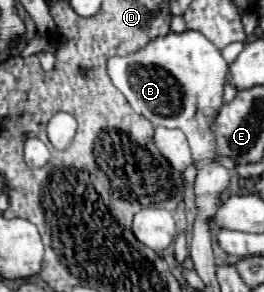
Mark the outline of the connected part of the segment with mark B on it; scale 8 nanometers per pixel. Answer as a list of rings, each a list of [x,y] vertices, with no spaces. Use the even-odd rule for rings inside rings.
[[[171,31],[165,37],[155,37],[137,53],[111,57],[107,69],[113,85],[127,97],[137,113],[147,117],[155,127],[175,127],[187,135],[193,153],[193,165],[197,169],[193,183],[197,205],[195,225],[209,225],[211,229],[211,219],[215,217],[221,195],[227,191],[233,175],[233,171],[219,165],[215,133],[211,129],[219,109],[223,107],[223,87],[227,77],[227,63],[221,57],[221,51],[199,31]]]

